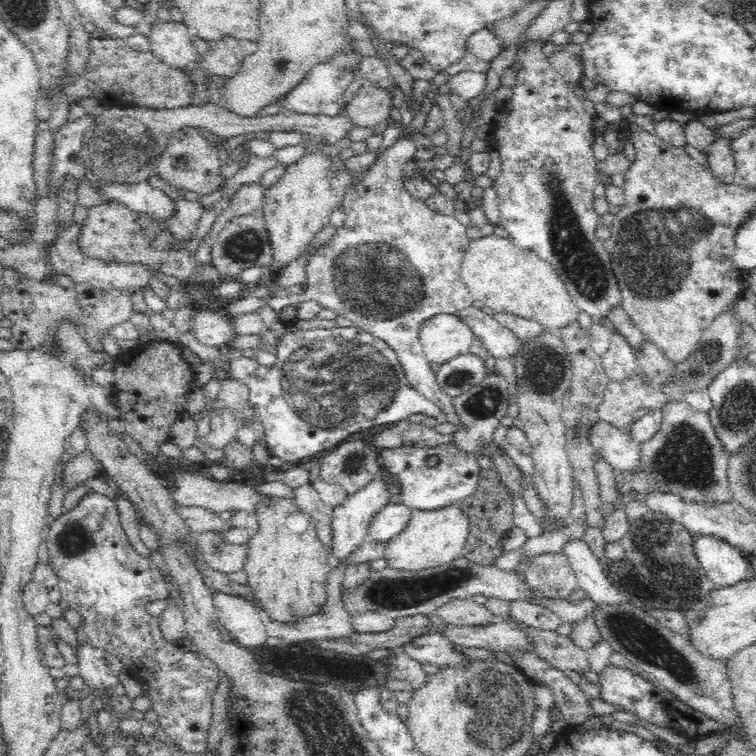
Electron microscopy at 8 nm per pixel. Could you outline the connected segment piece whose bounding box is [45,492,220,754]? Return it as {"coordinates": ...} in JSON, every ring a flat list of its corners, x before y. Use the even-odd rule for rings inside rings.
{"coordinates":[[94,492,82,498,74,510,63,512,53,520,45,542,50,567,59,578,56,588,60,591,63,605,78,610,82,615,82,622,76,628,78,643,94,645,118,657,132,678,144,684,158,722,174,744,183,752,204,753,208,750,208,730,214,716,212,696,218,688,220,670,204,654,182,650,162,636,159,617,148,613,146,606,153,600,164,600,170,595,164,577,149,558,134,550,118,514,114,499]]}

